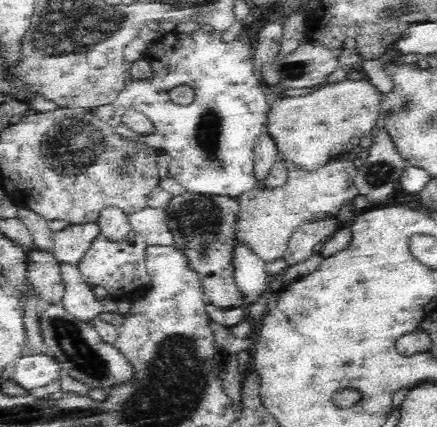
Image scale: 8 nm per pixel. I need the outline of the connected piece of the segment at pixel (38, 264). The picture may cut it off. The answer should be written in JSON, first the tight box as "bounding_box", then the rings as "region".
{"bounding_box":[24,246,64,303],"region":[[[37,246],[25,252],[26,270],[24,275],[31,291],[47,303],[62,303],[64,292],[61,264],[56,262],[54,253]]]}

